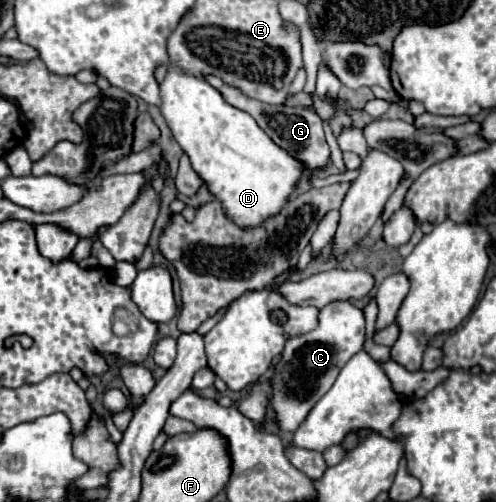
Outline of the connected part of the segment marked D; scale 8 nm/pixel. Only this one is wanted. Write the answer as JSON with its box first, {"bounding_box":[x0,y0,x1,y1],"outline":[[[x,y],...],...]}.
{"bounding_box":[160,67,304,229],"outline":[[[168,67],[166,79],[160,83],[160,95],[160,111],[172,135],[234,225],[256,229],[266,217],[274,217],[286,205],[304,173],[304,165],[278,147],[248,113],[228,105],[204,79],[174,67]]]}

